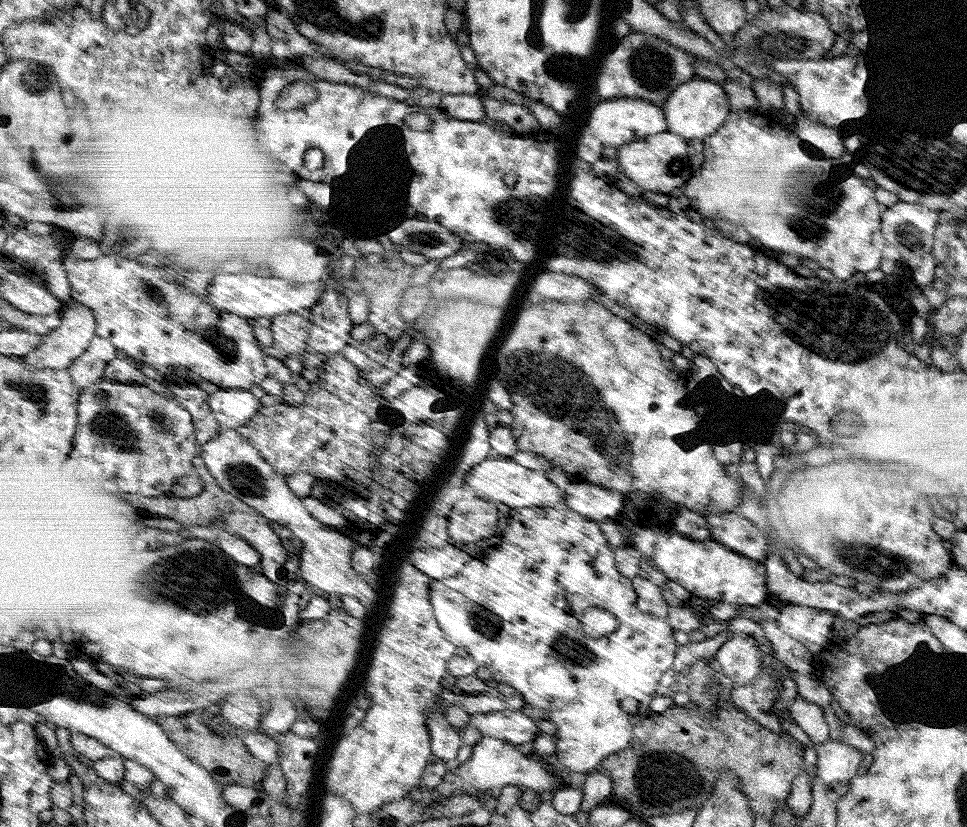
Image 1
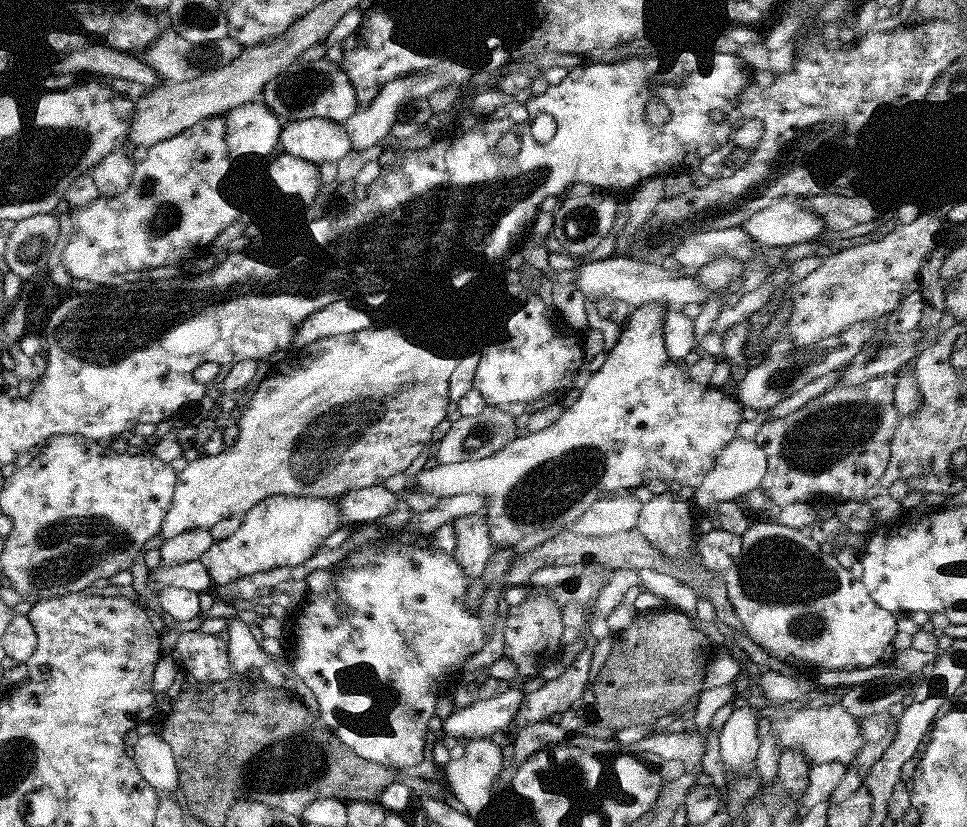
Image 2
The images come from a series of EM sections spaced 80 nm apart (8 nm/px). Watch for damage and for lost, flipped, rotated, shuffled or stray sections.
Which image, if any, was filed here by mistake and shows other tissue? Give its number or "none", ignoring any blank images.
none

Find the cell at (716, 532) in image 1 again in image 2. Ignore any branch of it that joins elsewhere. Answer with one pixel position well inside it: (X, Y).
(185, 548)

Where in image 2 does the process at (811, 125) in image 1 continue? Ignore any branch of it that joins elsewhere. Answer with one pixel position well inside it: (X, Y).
(112, 174)

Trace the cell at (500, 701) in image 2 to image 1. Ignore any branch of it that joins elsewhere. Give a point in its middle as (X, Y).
(509, 726)

